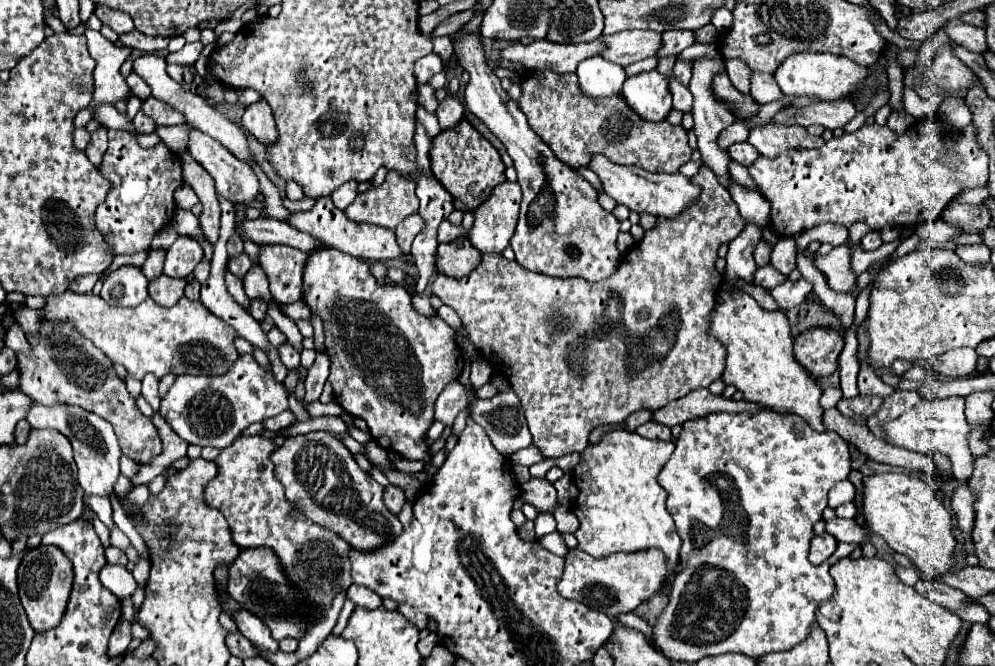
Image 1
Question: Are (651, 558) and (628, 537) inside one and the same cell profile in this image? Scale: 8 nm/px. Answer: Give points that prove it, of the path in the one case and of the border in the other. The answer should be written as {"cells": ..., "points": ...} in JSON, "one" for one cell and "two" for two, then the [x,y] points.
{"cells":"two","points":[[608,556],[612,555],[612,553],[631,553],[658,548],[660,551],[663,551],[667,566],[671,569],[671,573],[667,576],[665,583]]}

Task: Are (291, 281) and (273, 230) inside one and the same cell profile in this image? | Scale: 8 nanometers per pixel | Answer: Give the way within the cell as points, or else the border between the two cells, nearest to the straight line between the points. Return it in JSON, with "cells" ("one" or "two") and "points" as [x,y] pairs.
{"cells":"two","points":[[258,245],[287,245],[290,247],[294,247],[294,249],[299,249],[300,251],[304,251],[304,253],[309,254]]}

